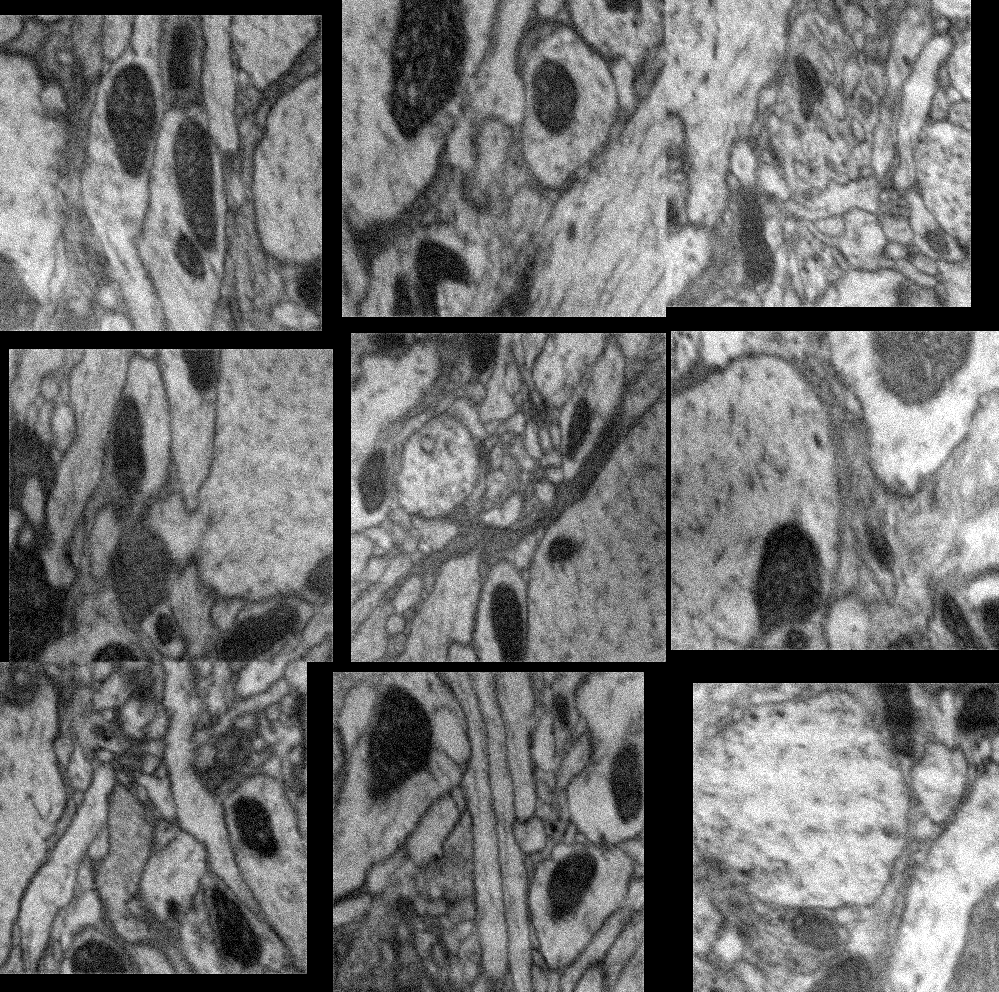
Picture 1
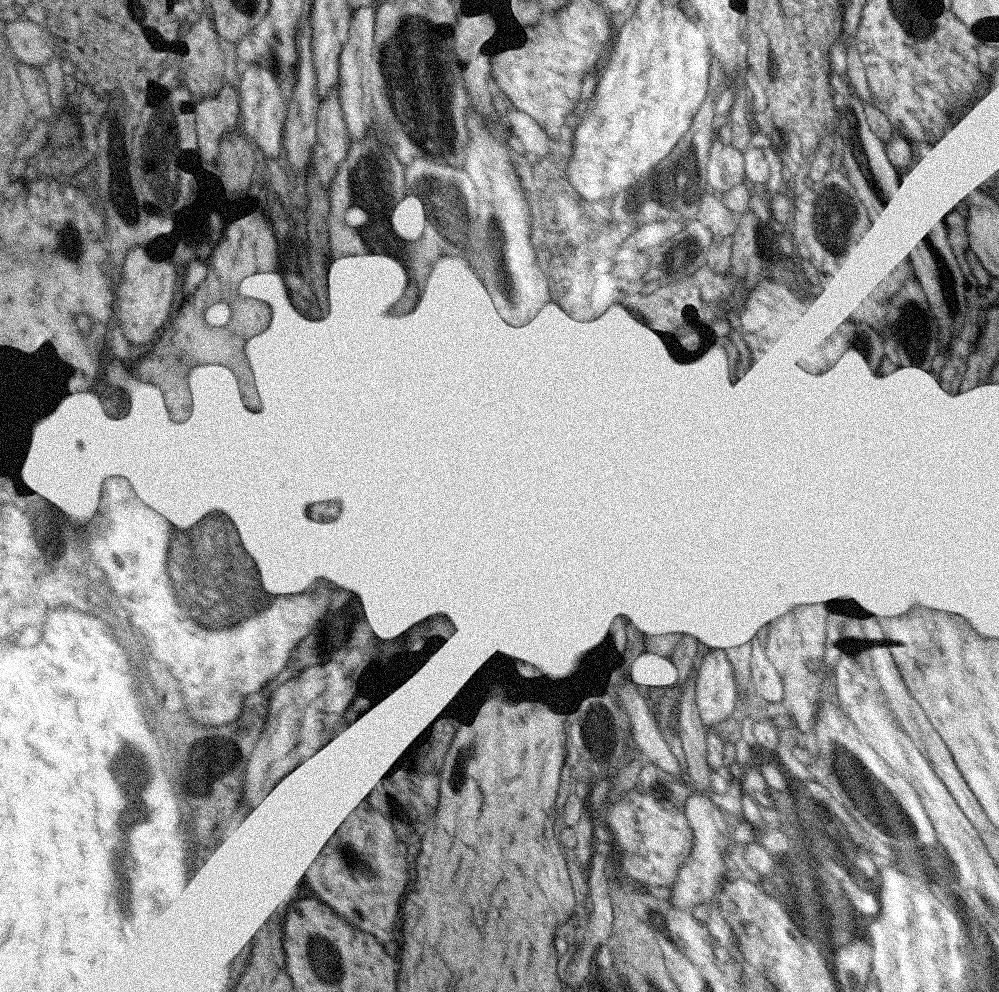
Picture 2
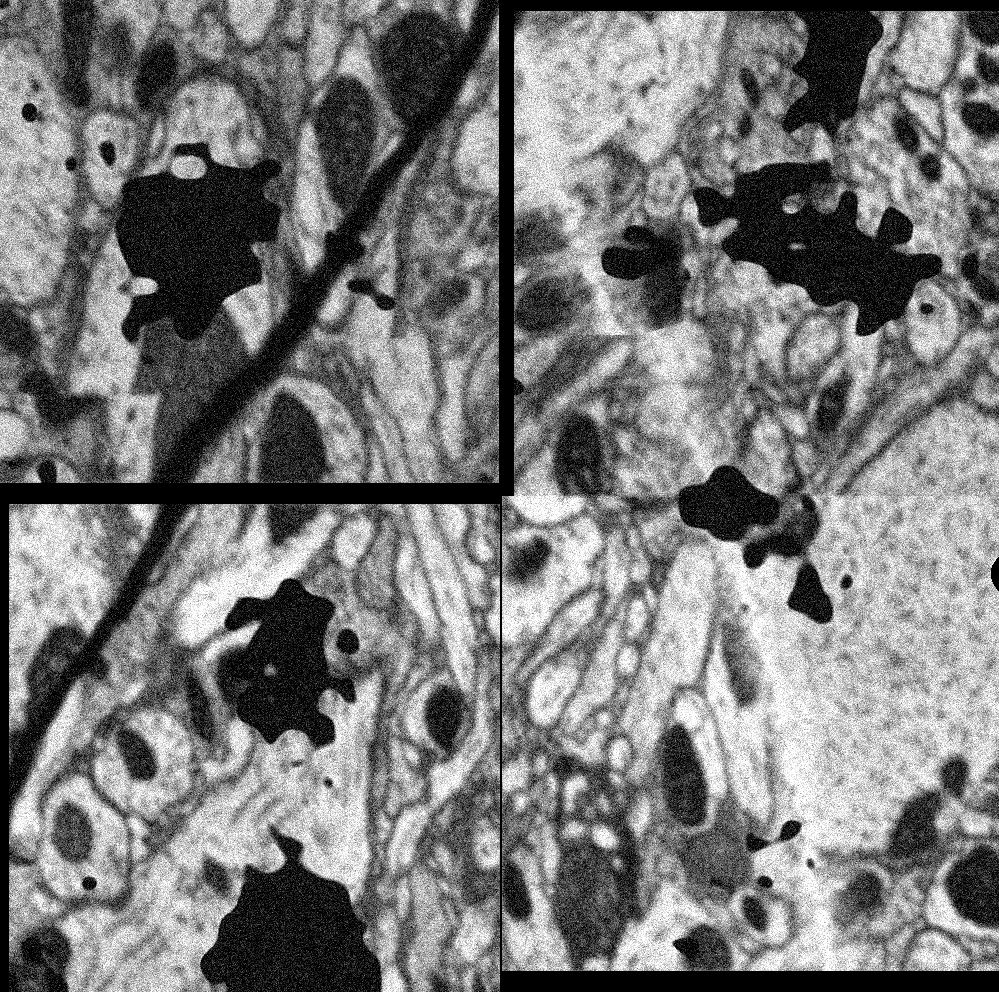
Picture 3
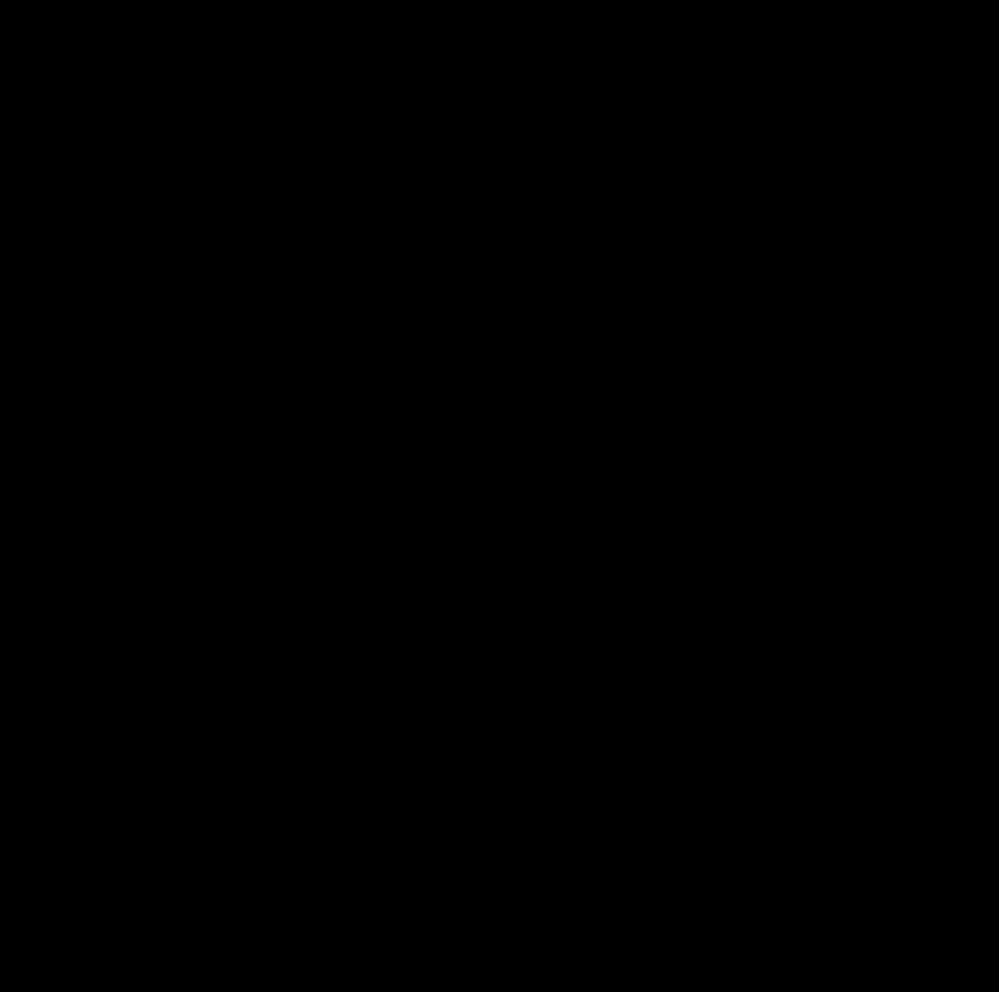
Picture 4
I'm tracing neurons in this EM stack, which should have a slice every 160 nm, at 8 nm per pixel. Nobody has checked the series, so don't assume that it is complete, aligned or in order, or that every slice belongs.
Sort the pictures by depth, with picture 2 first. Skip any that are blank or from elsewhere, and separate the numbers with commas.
2, 3, 1

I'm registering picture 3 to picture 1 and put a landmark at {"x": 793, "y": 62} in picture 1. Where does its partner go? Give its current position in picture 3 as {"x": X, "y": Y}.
{"x": 737, "y": 86}

